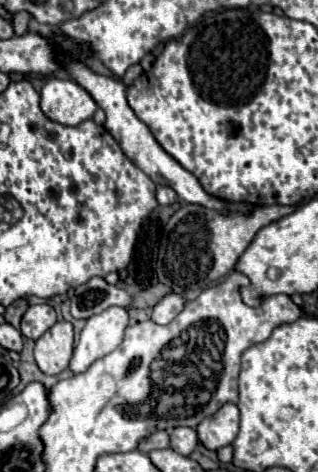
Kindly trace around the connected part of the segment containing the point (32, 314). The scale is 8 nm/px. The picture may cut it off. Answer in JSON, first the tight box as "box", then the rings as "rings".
{"box":[20,303,56,341],"rings":[[[46,303],[30,305],[28,311],[26,311],[24,317],[22,317],[20,331],[22,331],[24,337],[36,341],[36,339],[42,337],[54,323],[56,323],[56,311],[54,311],[50,305],[46,305]]]}

